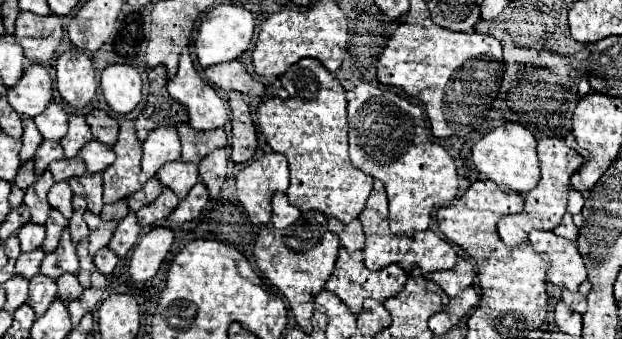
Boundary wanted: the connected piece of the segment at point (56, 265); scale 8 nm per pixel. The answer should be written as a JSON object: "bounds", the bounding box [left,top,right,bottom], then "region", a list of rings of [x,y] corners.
{"bounds":[41,229,79,279],"region":[[[65,229],[59,241],[59,247],[53,253],[45,255],[41,263],[41,273],[57,279],[63,273],[77,273],[77,271],[79,271],[79,259],[77,259],[75,243],[71,241],[71,235]]]}

